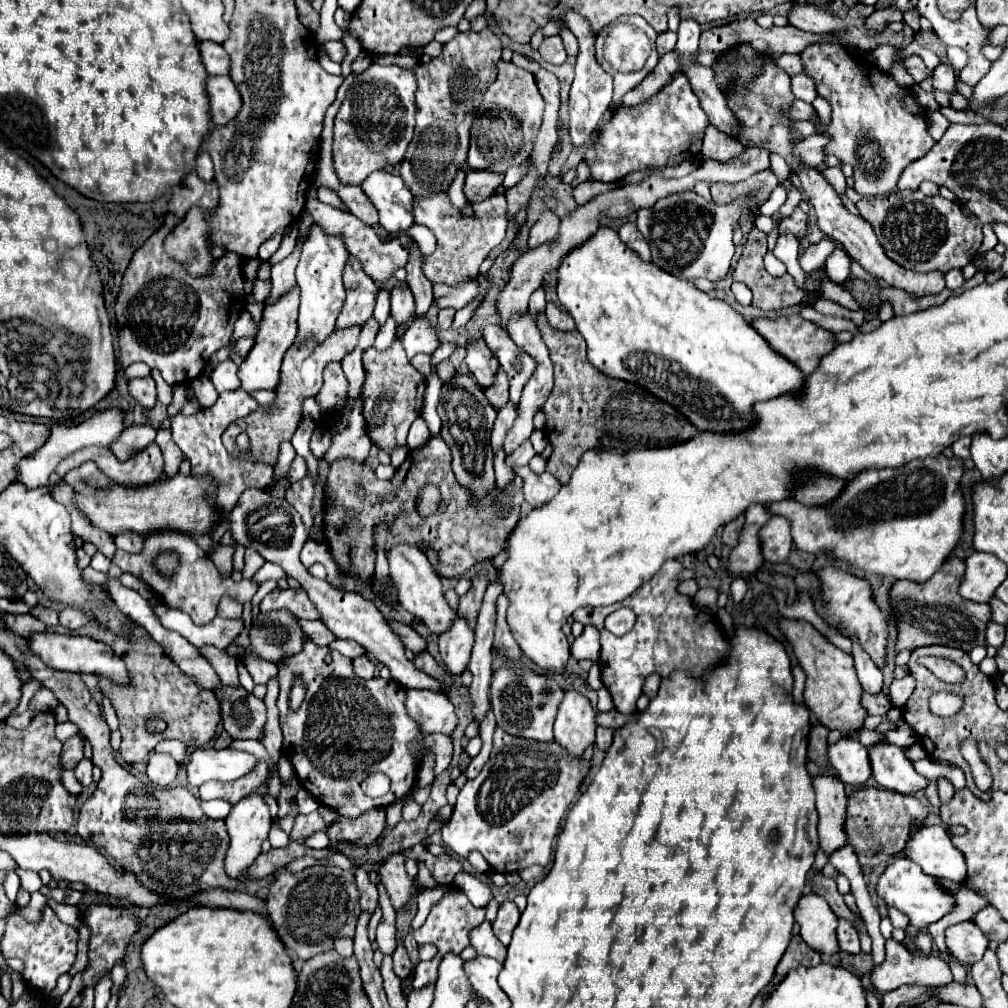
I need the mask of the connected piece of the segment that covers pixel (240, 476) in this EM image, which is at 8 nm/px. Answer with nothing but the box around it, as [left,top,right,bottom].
[170,390,274,510]

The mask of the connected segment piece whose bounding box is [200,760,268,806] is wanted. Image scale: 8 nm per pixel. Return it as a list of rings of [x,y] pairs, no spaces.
[[[258,760],[254,770],[250,770],[250,774],[244,774],[234,782],[206,782],[200,786],[200,794],[202,794],[202,800],[220,798],[234,806],[238,804],[240,798],[248,796],[258,786],[262,786],[266,778],[268,778],[268,764],[264,760]]]

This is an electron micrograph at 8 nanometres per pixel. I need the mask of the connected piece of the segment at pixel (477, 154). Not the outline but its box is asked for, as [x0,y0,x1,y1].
[468,62,544,174]

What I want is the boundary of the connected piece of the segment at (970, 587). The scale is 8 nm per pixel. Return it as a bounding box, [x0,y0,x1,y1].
[960,552,1006,602]

